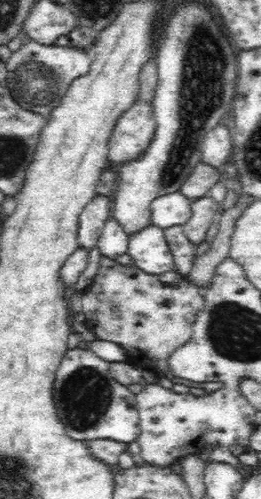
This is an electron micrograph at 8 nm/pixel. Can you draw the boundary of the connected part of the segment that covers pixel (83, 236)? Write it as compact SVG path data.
M96 194L79 216L78 245L86 249L95 247L106 221L111 217L112 200Z

